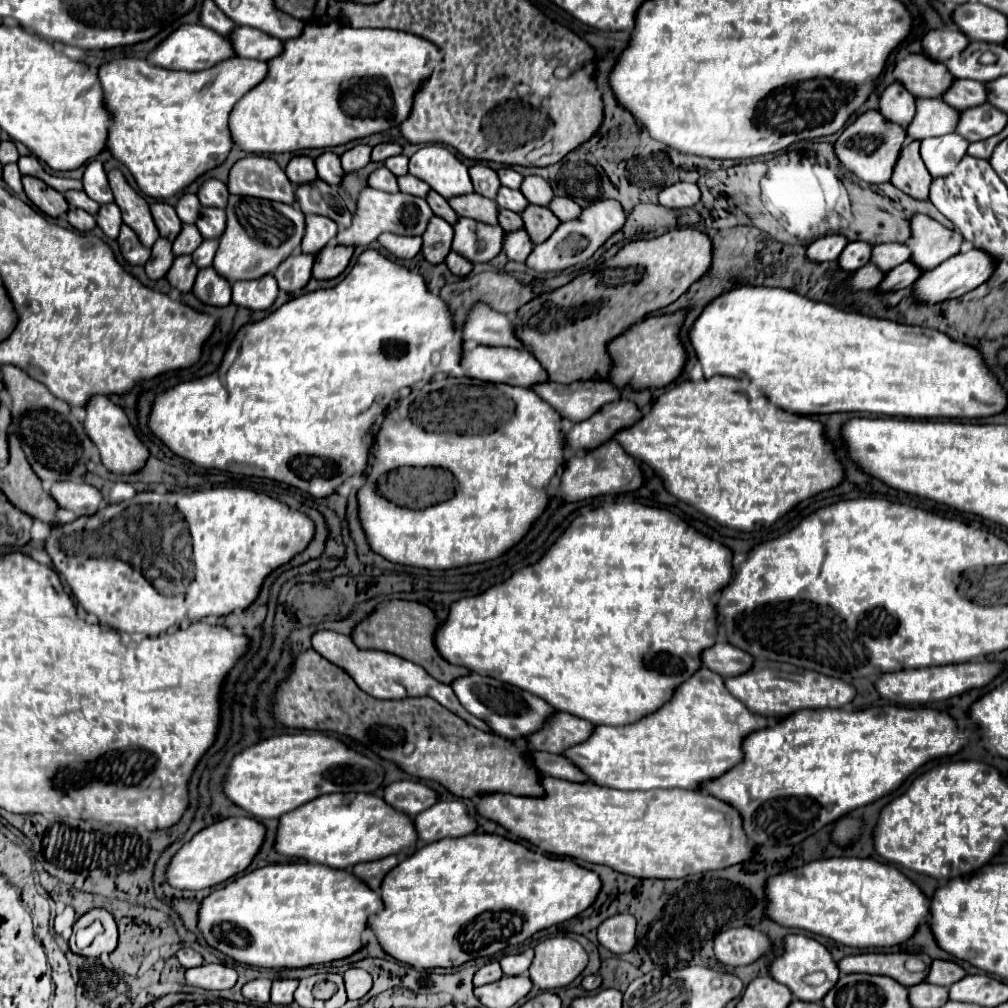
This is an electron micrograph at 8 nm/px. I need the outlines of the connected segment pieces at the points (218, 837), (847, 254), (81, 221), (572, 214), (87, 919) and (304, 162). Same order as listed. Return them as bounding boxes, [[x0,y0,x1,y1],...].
[[166,818,264,890],[838,242,872,272],[68,208,96,232],[548,198,580,222],[72,908,118,958],[286,156,318,184]]

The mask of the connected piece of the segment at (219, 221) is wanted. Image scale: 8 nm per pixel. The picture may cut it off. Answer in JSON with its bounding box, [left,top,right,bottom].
[196,208,226,238]

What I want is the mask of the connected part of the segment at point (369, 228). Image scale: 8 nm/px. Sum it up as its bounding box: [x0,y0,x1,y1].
[336,186,432,246]

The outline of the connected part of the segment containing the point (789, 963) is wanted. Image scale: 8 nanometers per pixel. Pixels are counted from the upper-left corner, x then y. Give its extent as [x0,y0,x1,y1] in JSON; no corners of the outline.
[768,934,840,1002]

